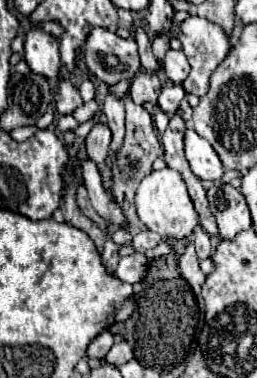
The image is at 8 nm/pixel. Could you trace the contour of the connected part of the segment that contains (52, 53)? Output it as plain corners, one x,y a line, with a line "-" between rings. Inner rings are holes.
32,28
26,34
24,60
28,62
32,72
46,78
56,78
60,74
58,48
60,48
60,42
52,34
44,34
40,28

